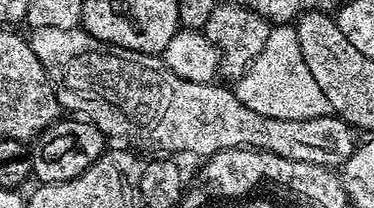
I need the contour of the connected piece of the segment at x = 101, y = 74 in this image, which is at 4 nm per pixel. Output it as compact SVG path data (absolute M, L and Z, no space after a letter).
M82 27L32 29L28 40L45 73L45 80L55 93L61 108L86 118L107 137L132 139L154 143L166 153L192 153L207 159L226 148L247 147L272 152L280 157L320 164L331 169L341 168L356 148L355 130L338 116L326 114L322 118L268 118L254 113L237 100L235 92L219 83L185 81L172 73L155 54L144 53L96 39Z

